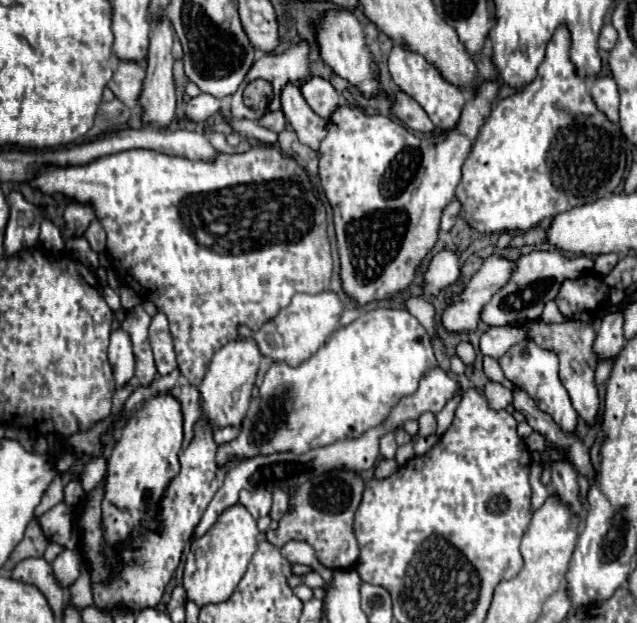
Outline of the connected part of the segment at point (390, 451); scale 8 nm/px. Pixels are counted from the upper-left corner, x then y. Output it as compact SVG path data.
M394 433L384 435L382 441L380 441L380 455L382 455L382 459L394 459L396 457L396 449L398 449L398 445L394 441Z

